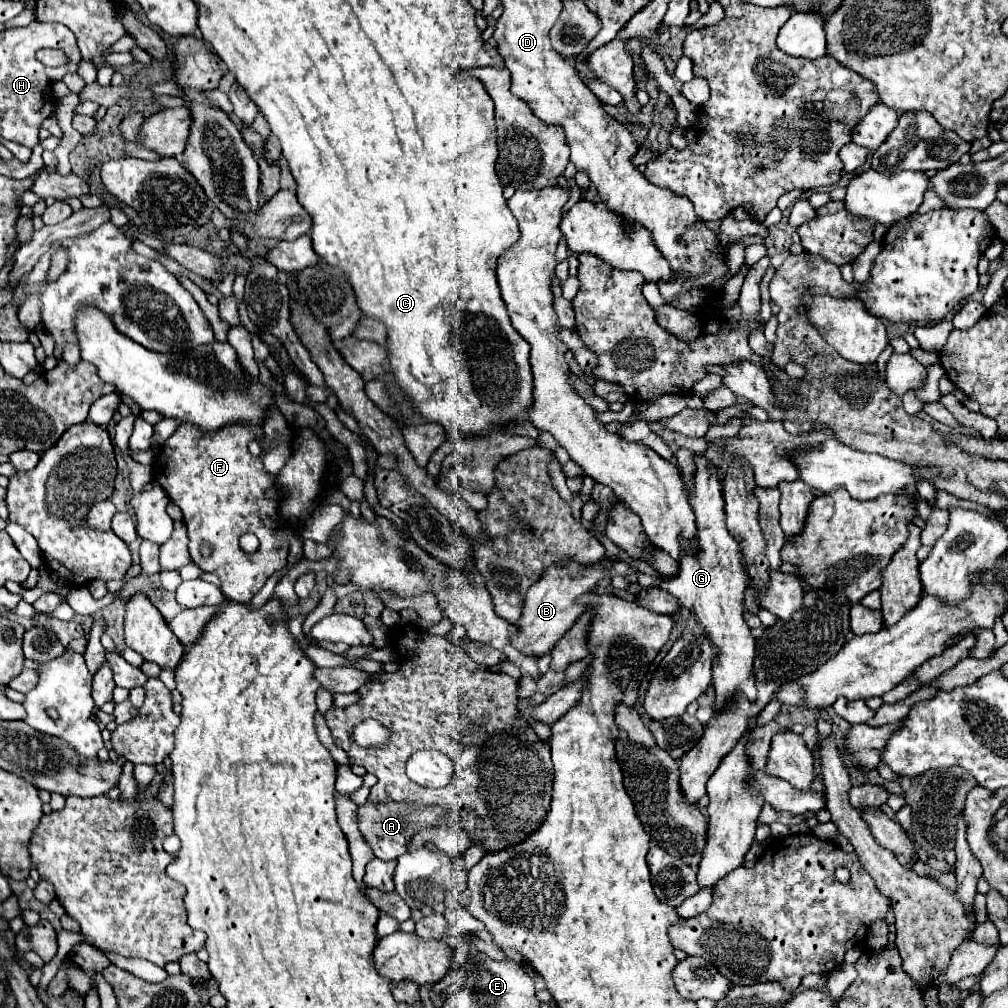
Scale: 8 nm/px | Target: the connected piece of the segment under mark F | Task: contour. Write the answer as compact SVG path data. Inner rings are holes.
M184 422L164 442L154 462L154 480L184 514L192 562L204 572L214 572L222 582L222 592L242 604L250 602L266 580L288 564L288 542L276 536L286 528L280 516L282 488L276 476L266 472L262 458L254 458L248 452L250 440L254 440L254 434L246 426L226 426L226 430L202 434L202 430L194 430L194 426ZM246 532L256 534L260 540L256 554L246 554L240 548L238 540ZM204 544L210 546L208 556L200 550Z

